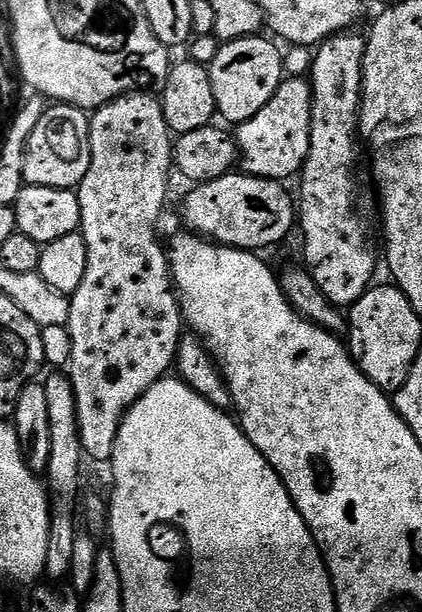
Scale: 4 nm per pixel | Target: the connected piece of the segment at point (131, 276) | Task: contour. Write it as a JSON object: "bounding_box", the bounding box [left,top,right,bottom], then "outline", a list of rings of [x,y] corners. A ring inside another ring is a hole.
{"bounding_box":[67,92,185,463],"outline":[[[136,92],[134,94],[122,94],[119,98],[100,106],[90,115],[91,131],[89,132],[89,144],[91,145],[91,159],[89,160],[89,172],[79,181],[77,193],[81,204],[81,233],[85,240],[85,248],[89,248],[89,268],[85,268],[85,280],[81,280],[81,288],[77,288],[75,294],[70,295],[71,307],[69,308],[67,331],[71,337],[71,361],[69,363],[69,377],[73,384],[73,392],[77,400],[77,420],[79,421],[79,435],[83,445],[84,455],[95,462],[110,463],[113,456],[113,448],[117,444],[117,432],[121,428],[123,418],[129,412],[129,408],[142,396],[153,384],[168,377],[167,370],[176,365],[179,353],[179,344],[185,334],[183,312],[179,309],[179,295],[173,289],[171,276],[171,259],[165,246],[159,243],[159,221],[163,218],[163,209],[167,206],[167,189],[171,186],[171,174],[173,175],[173,135],[163,111],[162,101],[154,93]]]}

